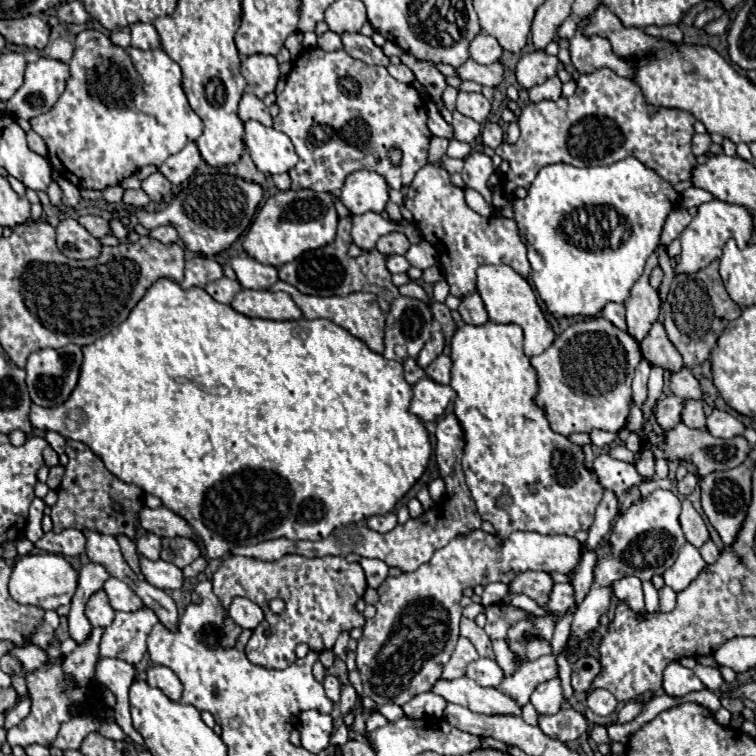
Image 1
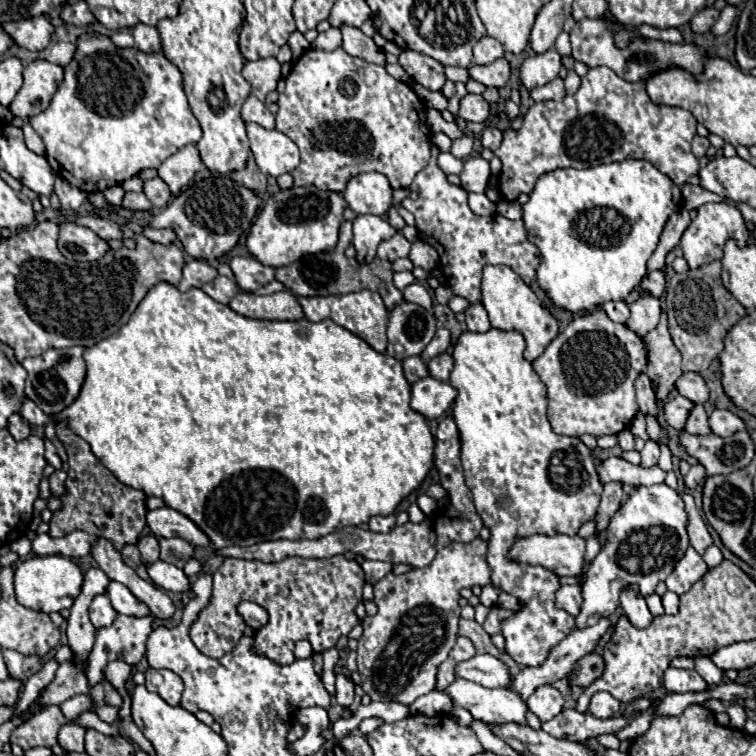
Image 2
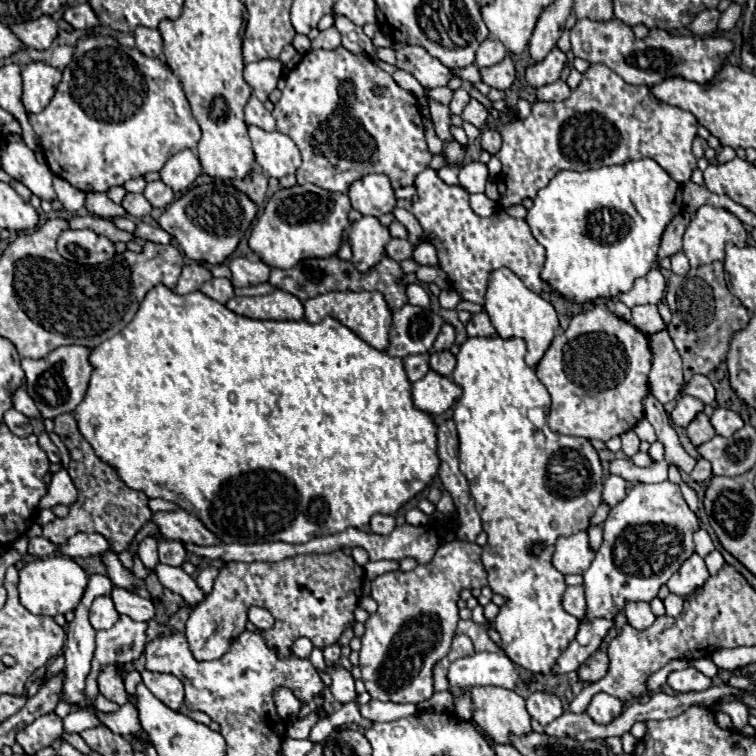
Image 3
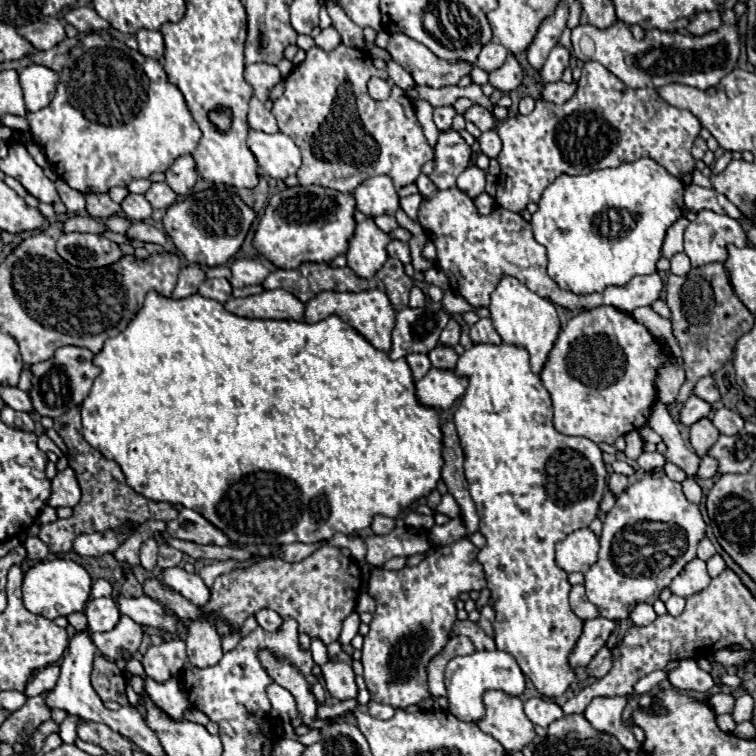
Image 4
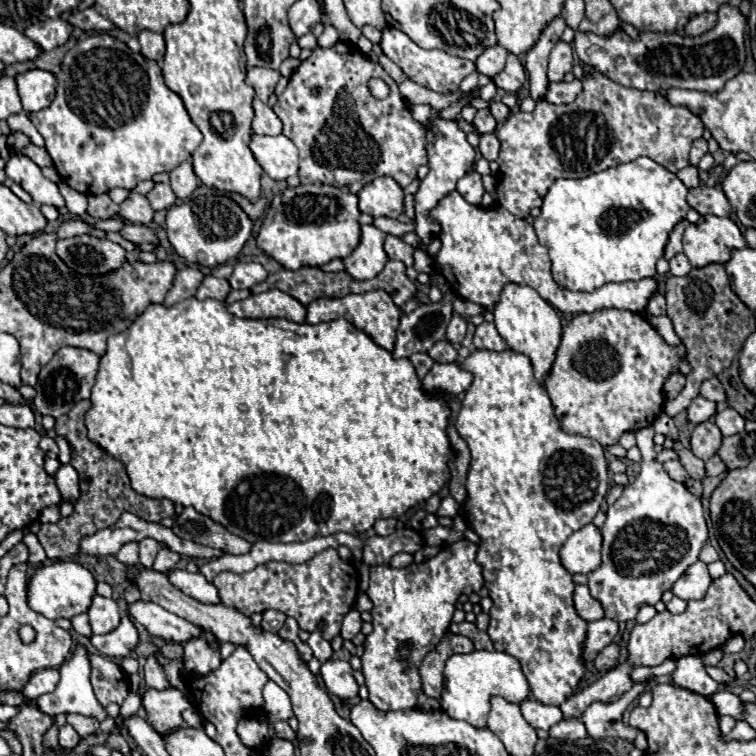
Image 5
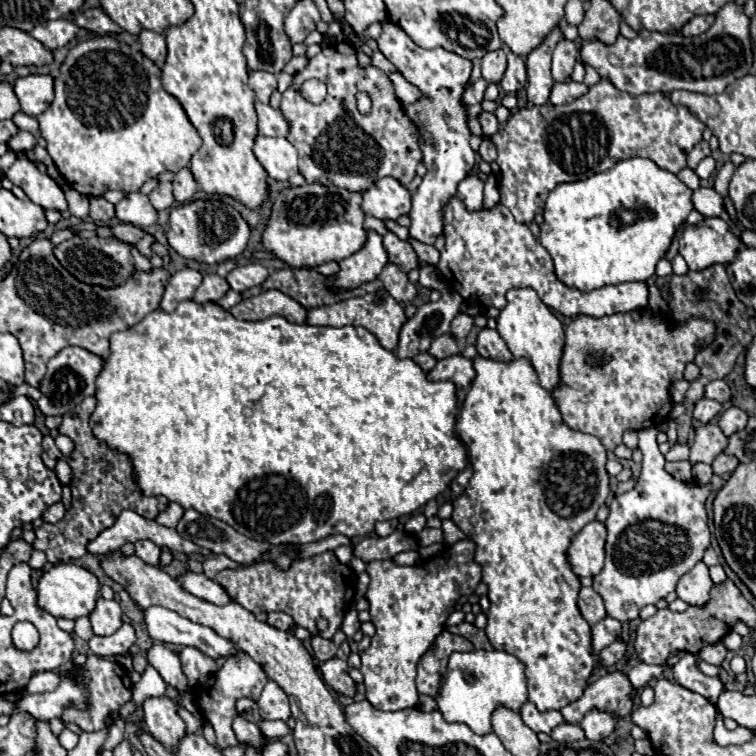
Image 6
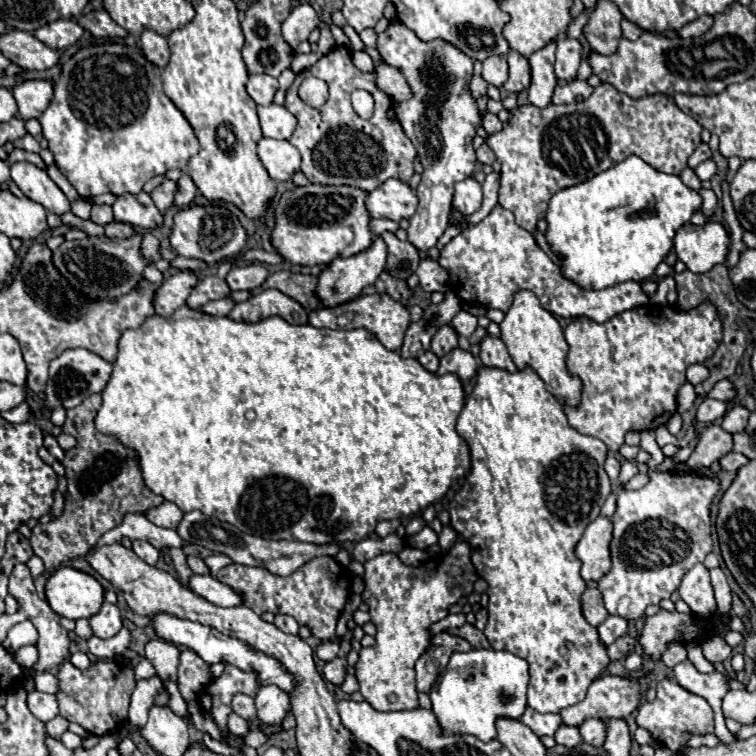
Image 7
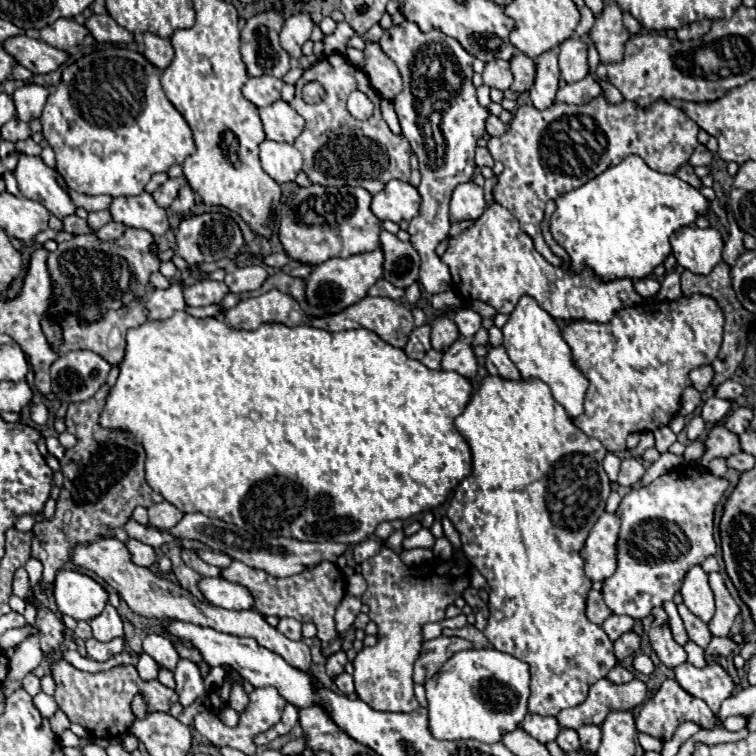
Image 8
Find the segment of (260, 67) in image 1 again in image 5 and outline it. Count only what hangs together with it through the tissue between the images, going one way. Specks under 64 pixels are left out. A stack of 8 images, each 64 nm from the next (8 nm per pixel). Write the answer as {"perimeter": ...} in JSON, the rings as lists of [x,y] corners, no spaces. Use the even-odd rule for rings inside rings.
{"perimeter":[[[248,68],[246,82],[256,90],[256,96],[262,102],[268,102],[270,94],[276,88],[278,78],[280,78],[280,74],[276,70],[270,70],[270,68]]]}

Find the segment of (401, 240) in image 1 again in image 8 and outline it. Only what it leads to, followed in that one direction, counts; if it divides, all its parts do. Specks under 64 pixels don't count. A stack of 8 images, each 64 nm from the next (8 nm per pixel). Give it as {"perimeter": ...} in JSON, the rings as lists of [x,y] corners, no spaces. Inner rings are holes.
{"perimeter":[[[382,232],[380,244],[384,252],[384,280],[396,288],[408,288],[418,282],[420,256],[410,242],[400,242],[394,234]]]}

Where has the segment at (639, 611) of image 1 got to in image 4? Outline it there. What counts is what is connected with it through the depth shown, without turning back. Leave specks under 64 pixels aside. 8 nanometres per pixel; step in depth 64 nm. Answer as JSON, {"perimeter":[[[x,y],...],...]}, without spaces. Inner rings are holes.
{"perimeter":[[[638,604],[638,606],[634,608],[634,612],[630,614],[630,618],[632,618],[632,622],[634,622],[636,626],[646,626],[646,624],[654,622],[656,612],[654,612],[654,608],[652,608],[650,604]]]}

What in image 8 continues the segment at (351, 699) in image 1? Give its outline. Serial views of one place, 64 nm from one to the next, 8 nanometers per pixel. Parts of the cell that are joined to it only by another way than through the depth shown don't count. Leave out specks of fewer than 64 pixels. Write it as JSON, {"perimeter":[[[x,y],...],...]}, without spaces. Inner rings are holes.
{"perimeter":[[[340,650],[340,652],[334,652],[332,656],[328,656],[328,662],[326,662],[326,672],[330,678],[338,676],[340,672],[344,672],[344,664],[346,664],[346,654]]]}

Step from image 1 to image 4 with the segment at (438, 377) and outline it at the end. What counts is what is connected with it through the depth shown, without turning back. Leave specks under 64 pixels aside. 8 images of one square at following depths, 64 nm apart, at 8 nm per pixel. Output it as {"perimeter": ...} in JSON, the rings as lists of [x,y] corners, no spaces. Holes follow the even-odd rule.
{"perimeter":[[[438,344],[436,348],[432,348],[432,352],[428,352],[428,358],[432,362],[434,368],[454,368],[458,362],[458,354],[454,352],[454,348]]]}

